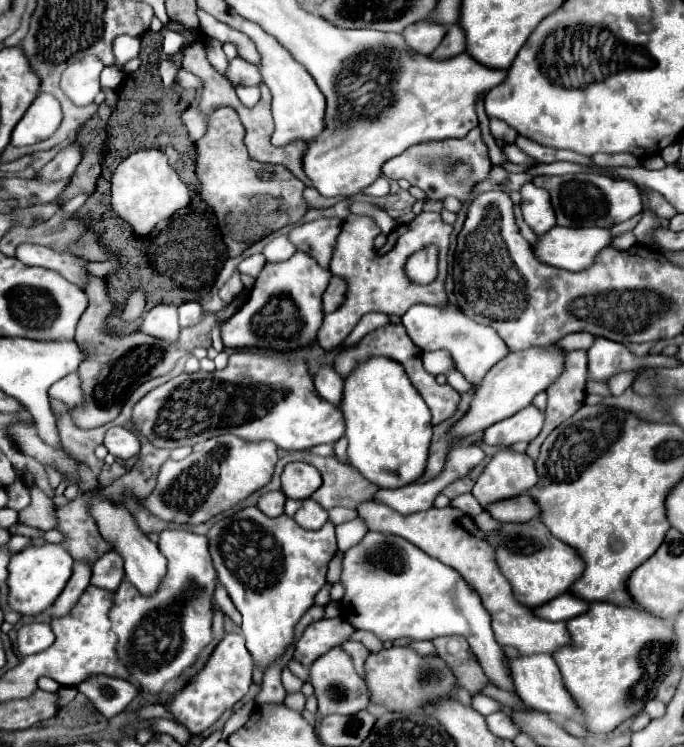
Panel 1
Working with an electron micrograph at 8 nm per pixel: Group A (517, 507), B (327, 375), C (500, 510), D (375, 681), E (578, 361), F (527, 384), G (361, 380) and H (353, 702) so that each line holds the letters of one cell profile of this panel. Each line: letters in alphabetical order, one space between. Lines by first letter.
A C
B
D
E
F
G
H

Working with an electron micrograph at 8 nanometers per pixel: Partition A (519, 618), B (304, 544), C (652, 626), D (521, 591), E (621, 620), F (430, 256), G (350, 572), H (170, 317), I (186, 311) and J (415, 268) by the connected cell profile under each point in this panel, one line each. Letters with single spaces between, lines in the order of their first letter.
A
B
C E
D
F J
G
H
I

